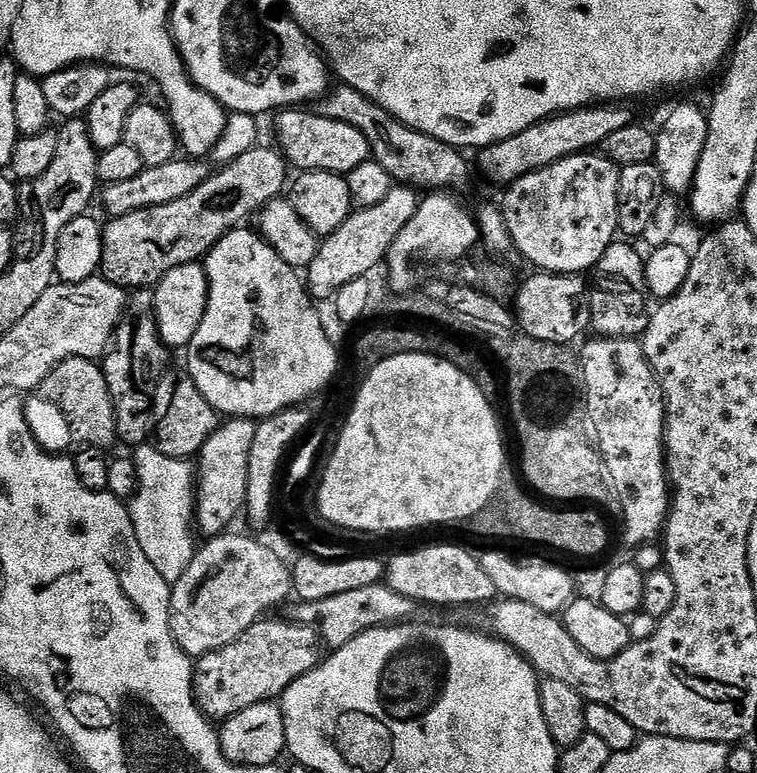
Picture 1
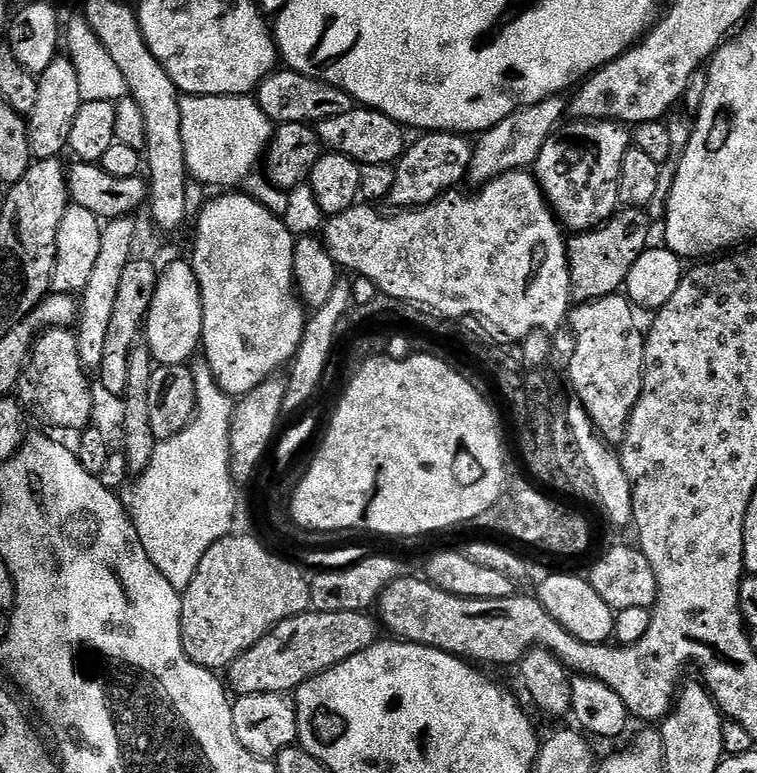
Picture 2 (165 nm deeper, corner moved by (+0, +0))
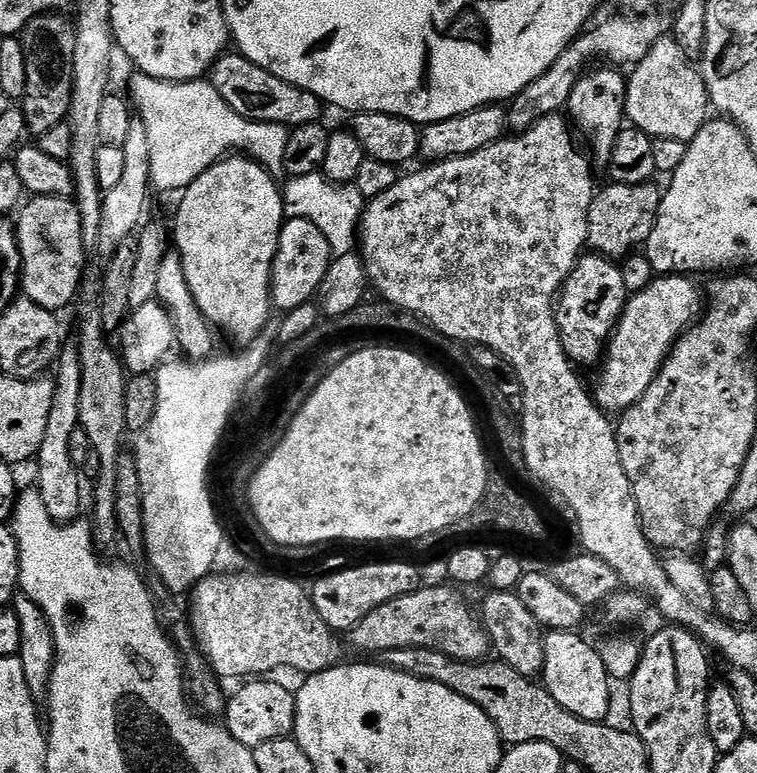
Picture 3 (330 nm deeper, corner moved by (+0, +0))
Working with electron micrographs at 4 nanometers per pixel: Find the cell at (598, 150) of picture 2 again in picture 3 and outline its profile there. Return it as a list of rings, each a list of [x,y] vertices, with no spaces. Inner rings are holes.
[[[596,67],[585,71],[580,81],[574,86],[566,105],[566,112],[575,131],[577,133],[584,132],[585,138],[588,139],[589,149],[587,148],[587,151],[590,153],[591,163],[596,166],[599,164],[607,166],[610,162],[610,154],[614,154],[614,142],[618,138],[618,134],[626,127],[624,99],[627,96],[628,82],[625,73],[615,67]]]

